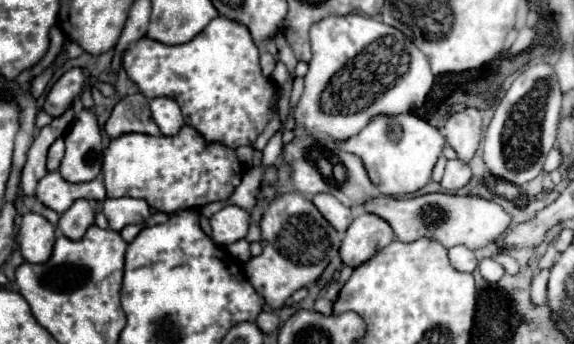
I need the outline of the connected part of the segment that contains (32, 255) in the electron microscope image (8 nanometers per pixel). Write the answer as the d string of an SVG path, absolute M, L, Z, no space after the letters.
M37 212L23 214L19 226L19 248L27 262L43 264L51 256L55 244L55 226Z

